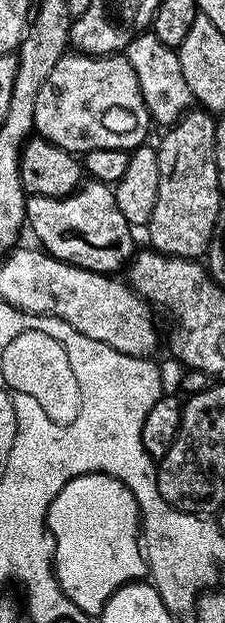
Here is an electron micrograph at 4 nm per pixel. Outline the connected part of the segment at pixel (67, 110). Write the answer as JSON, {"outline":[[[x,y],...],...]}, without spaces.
{"outline":[[[66,53],[58,61],[58,65],[54,65],[54,69],[50,72],[50,77],[46,77],[46,81],[42,85],[42,89],[38,92],[38,101],[34,104],[34,131],[39,138],[49,139],[54,145],[58,145],[62,149],[73,153],[87,153],[94,149],[122,149],[131,152],[133,147],[141,146],[145,142],[144,139],[148,135],[148,127],[150,128],[150,116],[146,109],[146,101],[142,99],[142,89],[138,85],[138,77],[134,73],[134,69],[130,65],[130,61],[123,54],[113,53],[110,55],[86,55],[83,53]]]}

